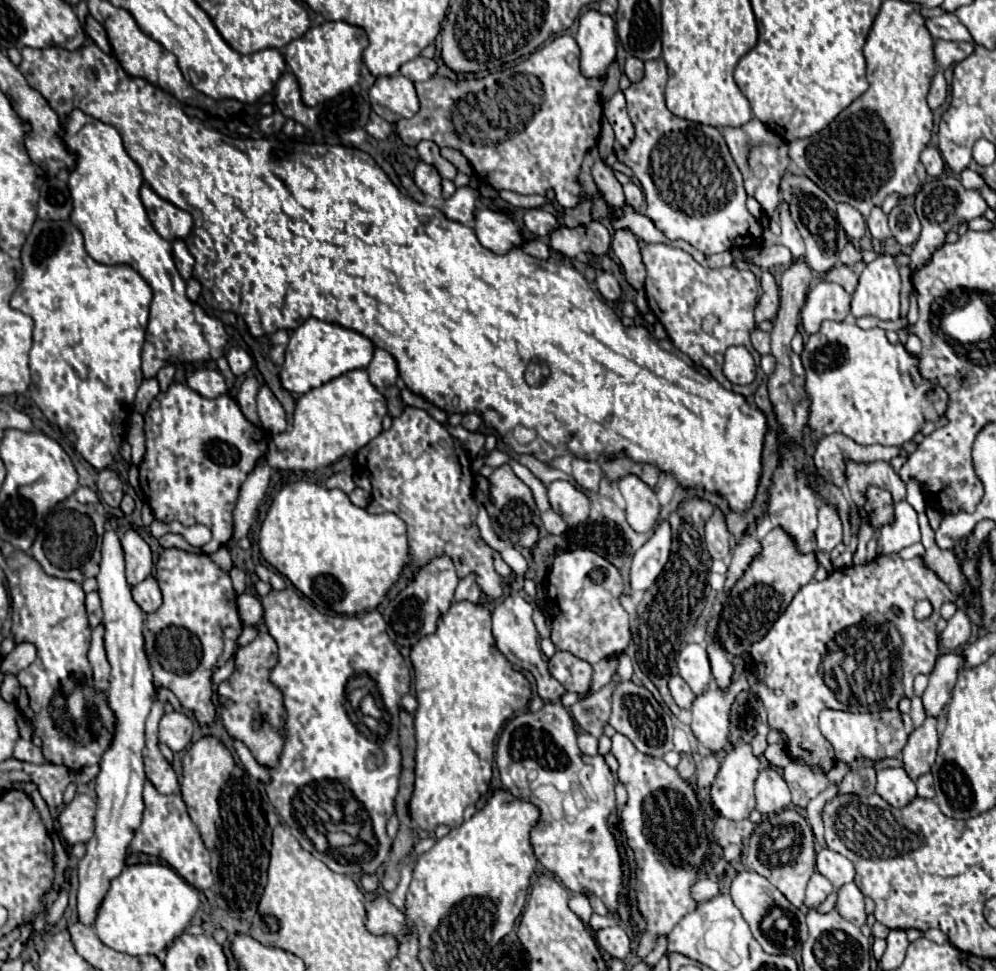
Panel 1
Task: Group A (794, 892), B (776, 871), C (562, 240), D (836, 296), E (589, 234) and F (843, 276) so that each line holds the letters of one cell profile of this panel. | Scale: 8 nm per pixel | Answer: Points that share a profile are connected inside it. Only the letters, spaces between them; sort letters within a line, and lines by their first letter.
A B
C E
D
F

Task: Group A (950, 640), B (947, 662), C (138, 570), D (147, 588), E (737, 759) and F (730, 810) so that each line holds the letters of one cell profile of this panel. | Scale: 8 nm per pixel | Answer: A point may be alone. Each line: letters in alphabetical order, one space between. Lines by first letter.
A
B
C
D
E F

